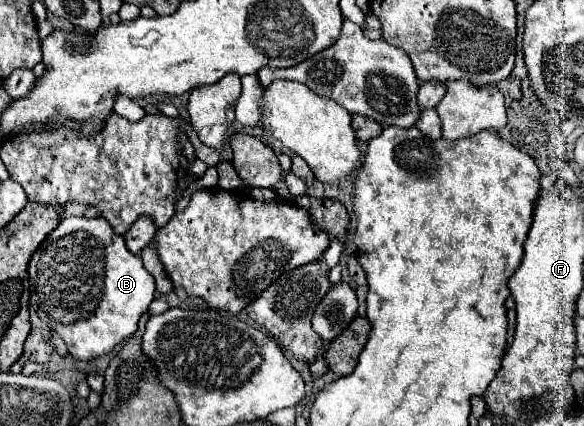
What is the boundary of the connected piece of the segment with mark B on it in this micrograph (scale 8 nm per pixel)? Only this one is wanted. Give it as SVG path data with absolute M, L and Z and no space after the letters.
M66 217L36 249L28 263L30 273L30 305L34 313L54 329L68 345L68 351L78 361L90 361L114 351L124 339L134 335L138 319L154 299L154 277L144 269L142 259L126 249L104 217Z

